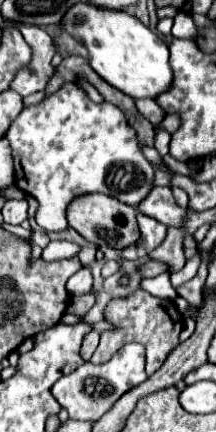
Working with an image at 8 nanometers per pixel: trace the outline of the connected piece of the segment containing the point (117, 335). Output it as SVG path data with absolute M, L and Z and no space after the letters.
M137 290L129 298L117 298L117 300L109 302L105 316L107 316L107 320L111 324L117 326L117 330L103 332L99 348L91 356L93 364L105 364L125 344L139 342L147 350L147 374L151 376L153 372L157 372L161 368L161 364L165 362L165 358L169 356L169 352L173 352L173 348L179 346L177 320L179 320L179 332L181 332L181 314L177 312L175 304L169 302L169 300L163 300L163 298L155 298L149 292L145 292L145 290Z

